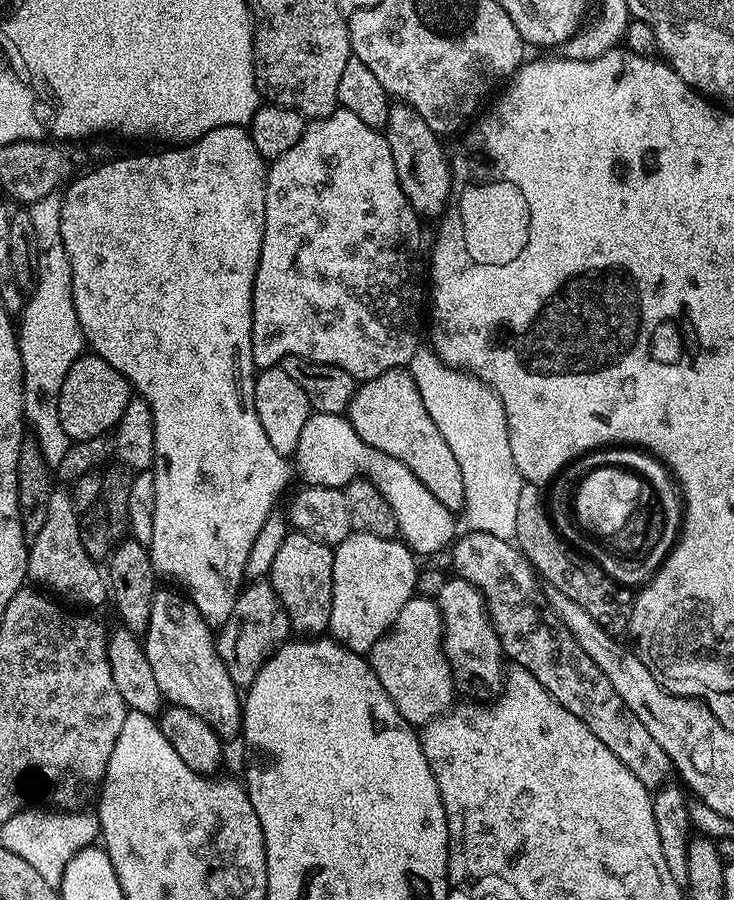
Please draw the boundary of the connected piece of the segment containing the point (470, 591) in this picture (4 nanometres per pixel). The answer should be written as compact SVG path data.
M459 578L445 579L434 597L444 627L444 653L457 681L473 680L476 684L501 683L506 672L506 657L498 634L488 617L484 595L470 582Z

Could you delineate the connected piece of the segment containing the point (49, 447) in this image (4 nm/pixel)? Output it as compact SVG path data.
M53 194L34 201L27 209L34 224L37 238L36 291L27 297L21 320L18 324L20 357L24 371L24 419L36 430L37 444L43 450L46 462L59 466L62 454L70 443L58 416L59 391L70 366L85 351L84 331L74 310L72 293L72 267L62 242L62 218L59 195Z

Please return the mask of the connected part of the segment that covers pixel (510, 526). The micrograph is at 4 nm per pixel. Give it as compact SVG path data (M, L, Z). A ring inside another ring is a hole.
M420 346L410 358L406 371L414 378L430 418L442 430L446 446L462 469L462 486L466 486L462 520L474 532L494 534L494 538L512 540L518 519L518 494L522 477L514 466L510 450L508 416L502 402L488 385L471 372L461 372L443 363L431 347ZM437 367L437 368L436 368Z

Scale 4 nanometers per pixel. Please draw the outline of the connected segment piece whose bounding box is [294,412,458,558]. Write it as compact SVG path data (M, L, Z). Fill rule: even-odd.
M317 412L309 416L306 426L302 426L302 438L298 442L298 450L294 457L296 468L300 471L303 483L318 488L347 488L352 480L361 477L368 480L390 502L390 510L394 510L396 530L399 539L403 540L417 557L432 556L449 547L458 535L457 517L449 508L442 506L420 479L390 454L382 454L382 450L374 450L354 430L352 423L343 415L335 416L325 412Z

